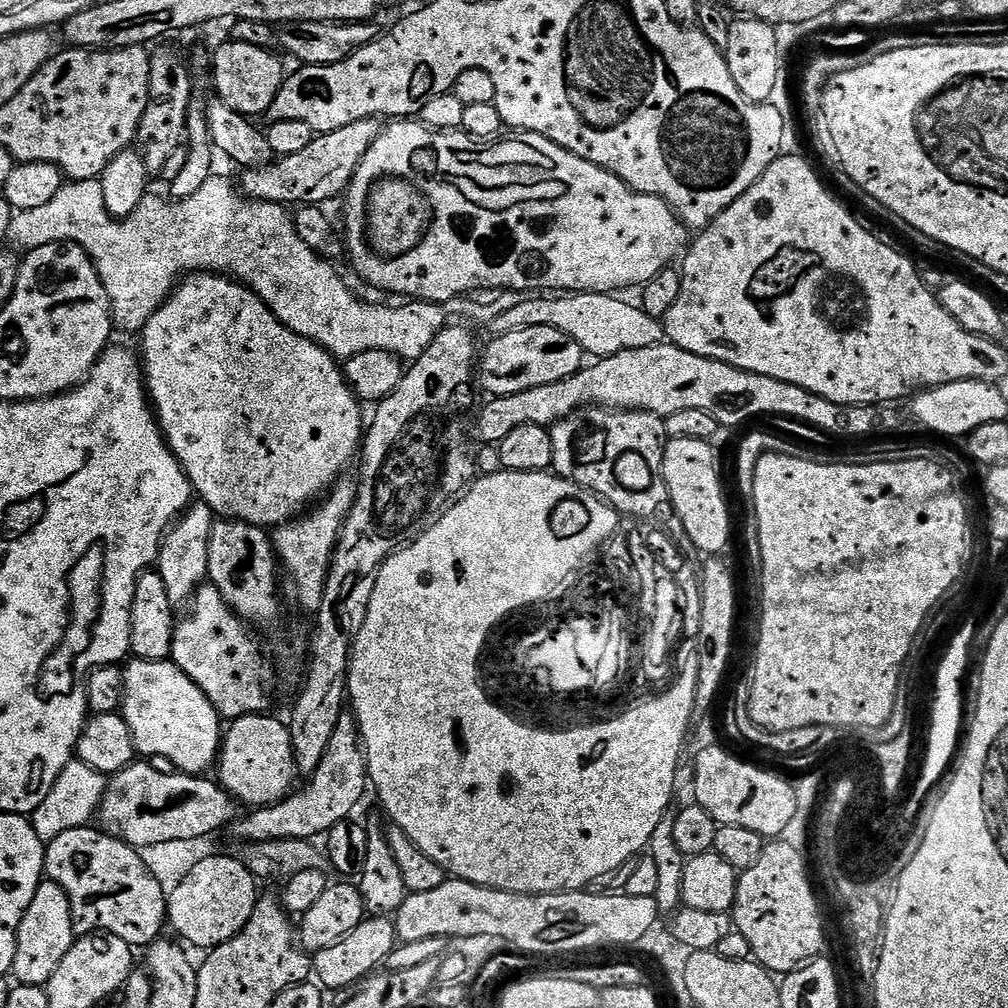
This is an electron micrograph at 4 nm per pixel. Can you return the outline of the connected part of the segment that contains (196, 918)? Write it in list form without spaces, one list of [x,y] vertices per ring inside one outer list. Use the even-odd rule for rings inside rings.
[[[217,854],[208,857],[204,862],[199,863],[199,865],[183,879],[178,890],[174,890],[173,893],[167,895],[167,923],[170,925],[170,928],[173,928],[173,930],[177,932],[175,935],[179,937],[185,945],[193,944],[196,948],[204,948],[203,950],[217,948],[220,944],[230,942],[230,938],[234,938],[239,932],[243,932],[246,922],[250,918],[250,914],[254,910],[258,899],[256,885],[258,885],[257,878],[252,876],[246,866],[242,866],[241,862],[236,861],[235,858],[229,854]]]

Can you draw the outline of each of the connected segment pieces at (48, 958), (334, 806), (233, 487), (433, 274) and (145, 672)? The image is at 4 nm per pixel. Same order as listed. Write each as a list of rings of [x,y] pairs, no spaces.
[[[45,878],[41,880],[38,890],[34,894],[34,902],[30,902],[30,910],[26,910],[26,914],[18,926],[16,953],[11,970],[11,975],[16,976],[15,983],[17,985],[47,985],[54,970],[58,970],[58,962],[62,962],[62,958],[66,958],[73,943],[70,898],[66,898],[66,890],[62,890],[62,886]]]
[[[351,711],[338,718],[334,734],[330,737],[330,746],[318,762],[318,770],[312,772],[307,788],[297,789],[279,803],[266,808],[249,811],[249,815],[239,817],[228,828],[232,839],[241,842],[266,842],[270,840],[300,839],[312,840],[316,835],[325,835],[330,829],[349,819],[361,802],[370,784],[368,762],[364,758],[364,749],[360,739],[356,718]]]
[[[198,272],[195,274],[188,274],[179,281],[178,287],[172,291],[172,295],[164,301],[164,304],[159,308],[154,315],[152,315],[146,322],[144,331],[139,337],[140,348],[138,347],[139,355],[142,357],[142,371],[146,381],[148,390],[148,399],[156,413],[156,421],[160,424],[160,431],[163,432],[165,440],[167,440],[170,450],[178,458],[178,462],[182,466],[184,473],[188,475],[188,481],[192,484],[192,491],[203,503],[211,506],[213,512],[217,517],[225,520],[240,520],[243,524],[253,524],[265,530],[275,529],[281,524],[287,524],[299,517],[309,506],[315,505],[325,494],[331,492],[332,485],[337,480],[345,475],[344,467],[351,462],[352,459],[357,459],[358,453],[362,448],[362,441],[366,435],[366,420],[360,417],[360,408],[362,408],[361,401],[356,399],[355,392],[348,384],[348,379],[345,378],[341,365],[338,363],[336,357],[329,354],[325,348],[318,346],[314,342],[310,342],[306,338],[302,338],[298,334],[294,334],[288,327],[285,326],[266,306],[266,302],[262,302],[262,298],[258,298],[258,294],[254,294],[245,284],[237,282],[235,279],[213,274],[211,272]]]
[[[400,118],[400,119],[397,119],[397,120],[396,120],[396,121],[395,121],[395,122],[392,122],[392,123],[389,123],[389,124],[392,124],[392,125],[390,125],[390,126],[389,126],[389,128],[388,128],[388,125],[387,125],[387,127],[385,127],[385,128],[384,128],[384,129],[383,129],[383,131],[381,131],[381,134],[380,134],[380,137],[378,137],[378,139],[376,139],[376,141],[375,141],[375,142],[374,142],[374,146],[370,146],[370,150],[366,150],[366,158],[362,158],[362,162],[361,162],[361,163],[360,163],[360,165],[359,165],[359,166],[358,166],[358,170],[357,170],[357,171],[356,171],[356,173],[355,173],[355,174],[354,174],[354,178],[353,178],[353,179],[352,179],[352,181],[350,181],[350,182],[349,182],[349,183],[348,183],[348,191],[347,191],[347,193],[346,193],[346,195],[345,195],[345,196],[344,196],[344,197],[343,197],[343,200],[342,200],[342,203],[344,203],[344,232],[343,232],[343,228],[342,228],[342,240],[343,240],[343,243],[344,243],[344,244],[345,244],[345,245],[346,245],[346,256],[347,256],[347,252],[348,252],[348,256],[349,256],[349,258],[350,258],[350,259],[352,259],[352,268],[353,268],[353,270],[354,270],[354,271],[356,271],[356,272],[357,272],[357,274],[358,274],[358,275],[360,275],[360,276],[361,276],[361,278],[362,278],[362,279],[364,279],[364,280],[365,280],[365,282],[366,282],[366,283],[368,283],[368,284],[369,284],[369,286],[370,286],[370,287],[372,287],[372,288],[377,288],[377,290],[378,290],[378,291],[380,291],[380,292],[393,292],[393,294],[394,294],[394,295],[396,295],[396,296],[404,296],[404,297],[400,297],[400,298],[407,298],[407,299],[408,299],[408,300],[409,300],[409,301],[412,301],[412,302],[419,302],[419,301],[421,301],[421,300],[425,300],[425,301],[426,301],[426,302],[434,302],[434,303],[435,303],[435,304],[445,304],[445,303],[446,303],[446,302],[450,302],[450,301],[451,301],[451,300],[459,300],[459,299],[461,299],[461,297],[463,297],[463,296],[464,296],[464,295],[465,295],[465,294],[468,294],[468,293],[464,293],[464,292],[480,292],[480,291],[482,291],[482,290],[483,290],[483,288],[496,288],[496,289],[495,289],[495,290],[503,290],[503,291],[506,291],[506,292],[510,292],[510,293],[513,293],[513,294],[575,294],[575,293],[578,293],[578,292],[602,292],[602,293],[605,293],[605,294],[620,294],[620,293],[623,293],[623,292],[620,292],[620,291],[622,291],[622,290],[623,290],[623,288],[636,288],[636,287],[637,287],[637,288],[636,288],[636,289],[639,289],[639,288],[640,288],[640,287],[641,287],[641,286],[643,286],[643,285],[646,285],[646,284],[649,284],[649,282],[651,282],[651,280],[652,280],[652,279],[653,279],[653,278],[655,278],[655,276],[657,276],[657,275],[658,275],[658,273],[659,273],[659,272],[662,272],[662,271],[664,271],[664,269],[665,269],[665,268],[667,268],[667,267],[669,267],[669,265],[671,265],[671,264],[672,264],[672,263],[673,263],[673,261],[672,261],[672,259],[674,259],[674,258],[675,258],[675,256],[676,256],[676,255],[677,255],[677,256],[676,256],[676,259],[677,259],[677,257],[679,257],[679,256],[680,256],[680,255],[681,255],[681,253],[683,253],[683,252],[684,252],[684,251],[685,251],[685,248],[686,248],[686,245],[687,245],[687,244],[688,244],[688,243],[689,243],[689,240],[690,240],[690,232],[689,232],[689,229],[687,229],[687,228],[685,228],[685,226],[684,226],[684,223],[683,223],[683,222],[682,222],[682,221],[681,221],[681,220],[680,220],[680,217],[679,217],[679,216],[677,216],[677,214],[676,214],[676,211],[674,211],[674,209],[672,209],[672,208],[671,208],[671,206],[670,206],[670,205],[668,205],[668,203],[667,203],[667,202],[666,202],[666,201],[665,201],[665,200],[663,200],[663,199],[662,199],[662,198],[658,198],[658,197],[657,197],[657,196],[647,196],[647,195],[646,195],[646,193],[645,193],[645,192],[635,192],[635,190],[633,190],[633,188],[629,188],[629,187],[628,187],[628,185],[626,185],[626,184],[624,184],[624,183],[623,183],[623,182],[622,182],[622,181],[620,181],[620,180],[619,180],[619,178],[617,178],[617,176],[615,176],[615,175],[614,175],[614,174],[610,174],[610,173],[609,173],[609,172],[608,172],[608,171],[607,171],[607,170],[606,170],[606,169],[605,169],[605,168],[599,168],[599,167],[598,167],[598,166],[597,166],[597,165],[596,165],[596,164],[595,164],[595,163],[594,163],[594,162],[586,162],[586,161],[585,161],[585,160],[583,160],[583,159],[582,159],[582,158],[578,158],[578,157],[577,157],[577,156],[575,156],[575,155],[574,155],[574,154],[570,154],[570,153],[569,153],[569,152],[567,152],[567,151],[566,151],[566,150],[565,150],[565,149],[564,149],[564,148],[563,148],[563,147],[562,147],[562,146],[558,146],[558,145],[557,145],[557,144],[555,144],[555,143],[554,143],[554,142],[550,142],[550,141],[549,141],[549,140],[547,140],[547,139],[546,139],[546,138],[542,138],[542,137],[541,137],[541,136],[539,136],[539,135],[538,135],[538,134],[534,134],[534,133],[533,133],[533,132],[521,132],[521,131],[519,131],[519,130],[516,130],[516,131],[513,131],[513,132],[512,132],[512,133],[511,133],[511,134],[512,134],[512,135],[513,135],[513,136],[508,136],[508,135],[509,135],[509,134],[504,134],[504,135],[501,135],[501,136],[500,136],[500,137],[499,137],[499,138],[497,138],[497,139],[495,139],[495,140],[478,140],[478,139],[476,139],[476,137],[474,137],[474,136],[472,136],[472,135],[471,135],[471,134],[469,134],[469,132],[465,132],[465,131],[463,131],[463,130],[437,130],[437,129],[434,129],[434,128],[430,128],[430,127],[428,127],[428,125],[427,125],[427,124],[425,124],[425,123],[423,123],[423,122],[421,122],[421,121],[420,121],[420,120],[419,120],[419,119],[416,119],[416,118]]]
[[[135,658],[127,661],[124,668],[124,703],[122,705],[122,715],[126,726],[130,726],[130,734],[134,738],[134,746],[137,753],[144,758],[156,758],[152,756],[161,756],[164,760],[169,760],[171,767],[175,771],[185,776],[198,776],[207,773],[207,768],[217,763],[220,754],[220,745],[222,743],[222,718],[218,714],[218,710],[214,710],[214,706],[210,702],[210,698],[206,698],[206,694],[202,694],[202,690],[198,690],[198,686],[194,686],[194,682],[190,682],[190,678],[182,671],[177,664],[171,660],[163,660],[162,662],[146,662],[145,660],[137,660]]]

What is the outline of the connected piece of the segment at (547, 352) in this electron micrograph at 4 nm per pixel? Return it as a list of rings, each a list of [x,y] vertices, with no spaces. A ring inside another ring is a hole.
[[[534,326],[490,340],[488,349],[485,352],[483,349],[478,360],[478,384],[480,380],[489,397],[518,394],[522,390],[534,390],[534,386],[550,386],[550,382],[570,378],[586,364],[584,347],[562,334],[562,330],[550,326]]]

